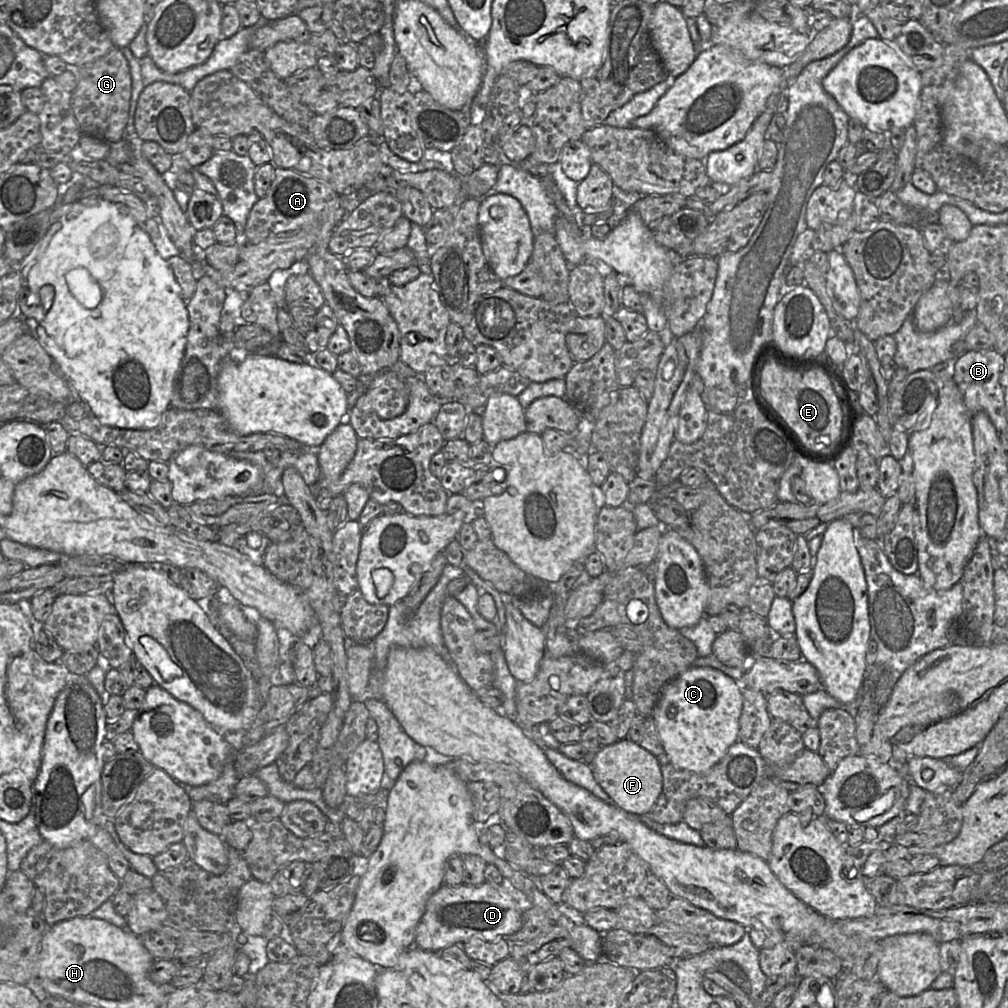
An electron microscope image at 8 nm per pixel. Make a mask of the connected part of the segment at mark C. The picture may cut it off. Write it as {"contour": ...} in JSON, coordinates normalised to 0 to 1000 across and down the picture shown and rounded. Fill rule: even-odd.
{"contour":[[[685,662],[663,677],[656,686],[647,711],[665,757],[676,764],[697,767],[714,756],[722,743],[733,734],[733,714],[737,701],[734,678],[705,662]]]}

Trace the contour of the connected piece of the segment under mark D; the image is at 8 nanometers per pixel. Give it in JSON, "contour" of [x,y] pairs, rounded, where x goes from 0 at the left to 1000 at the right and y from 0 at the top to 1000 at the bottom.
{"contour":[[[480,875],[469,879],[461,876],[445,879],[439,877],[424,894],[422,905],[418,910],[412,924],[412,938],[428,944],[437,944],[440,940],[465,934],[466,932],[478,932],[491,934],[513,925],[518,919],[518,907],[525,896],[524,891],[516,883],[501,876],[489,878]]]}

